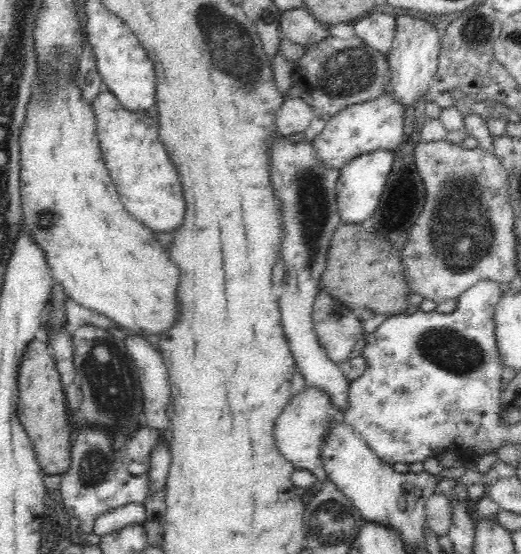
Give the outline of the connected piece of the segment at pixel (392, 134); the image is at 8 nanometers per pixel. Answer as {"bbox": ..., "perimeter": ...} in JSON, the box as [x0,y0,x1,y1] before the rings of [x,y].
{"bbox":[310,93,404,169],"perimeter":[[[392,93],[351,104],[326,120],[322,132],[310,140],[314,155],[330,169],[341,169],[349,160],[373,150],[395,150],[402,142],[404,105],[398,103]]]}

